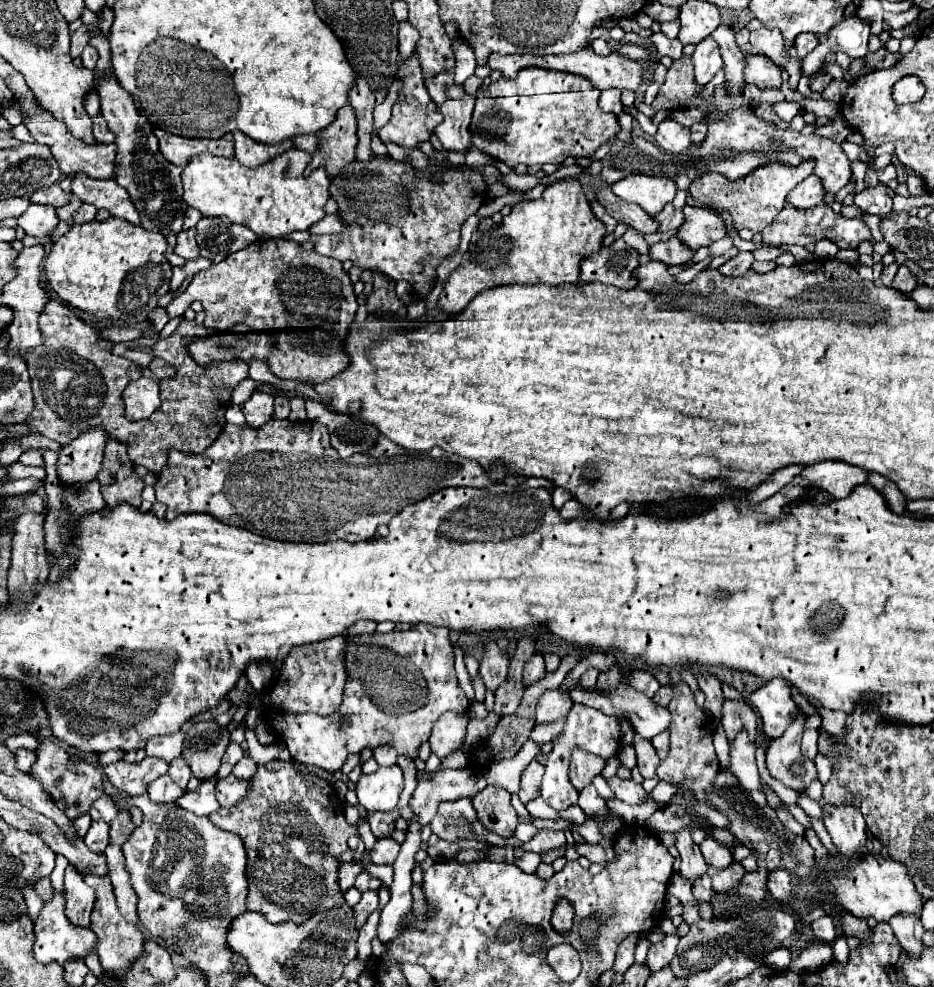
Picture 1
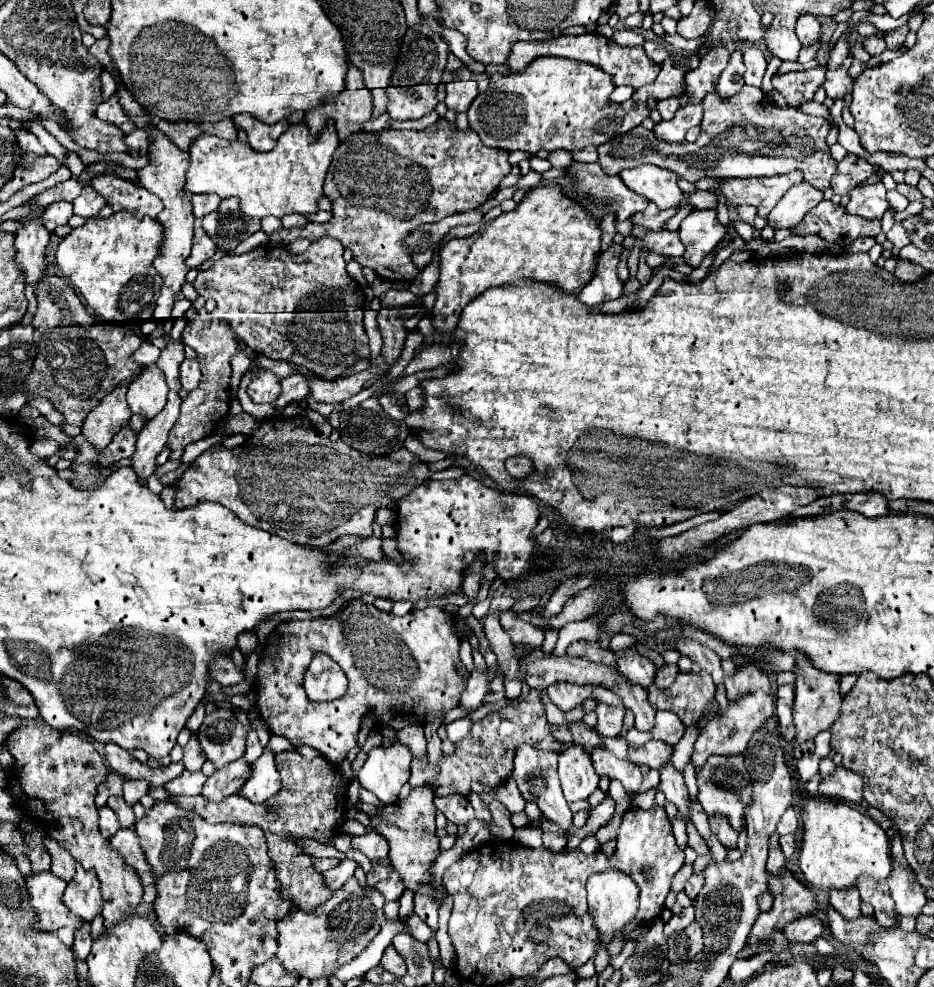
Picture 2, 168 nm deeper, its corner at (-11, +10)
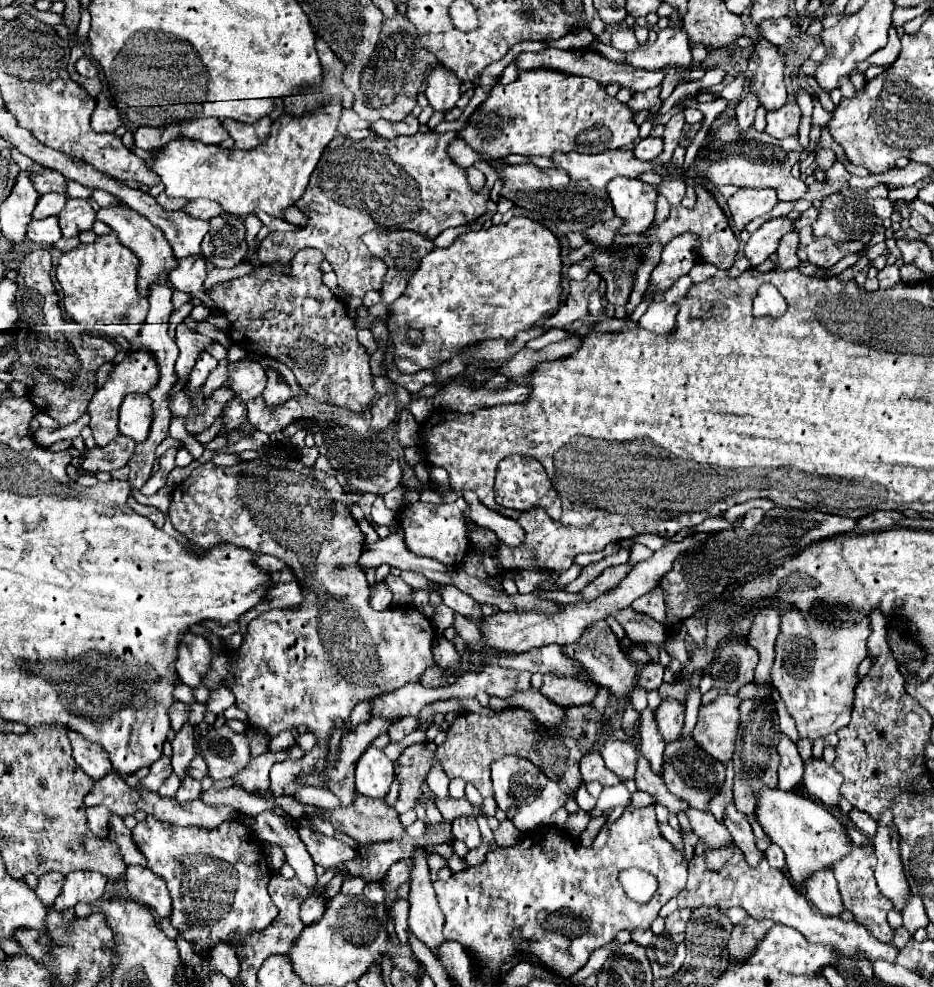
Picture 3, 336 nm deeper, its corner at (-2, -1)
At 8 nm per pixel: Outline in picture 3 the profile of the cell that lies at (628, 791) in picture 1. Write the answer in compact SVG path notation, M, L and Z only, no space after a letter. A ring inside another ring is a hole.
M590 751L582 757L580 761L580 773L582 773L582 781L590 783L590 781L600 781L604 787L606 785L618 785L620 779L618 775L614 775L602 761L598 751Z

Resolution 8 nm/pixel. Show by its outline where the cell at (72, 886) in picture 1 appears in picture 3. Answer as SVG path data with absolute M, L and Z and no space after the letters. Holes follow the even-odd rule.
M76 871L66 875L64 891L60 893L60 899L56 899L54 909L66 911L76 907L78 903L96 903L102 897L102 875L90 873L90 871Z

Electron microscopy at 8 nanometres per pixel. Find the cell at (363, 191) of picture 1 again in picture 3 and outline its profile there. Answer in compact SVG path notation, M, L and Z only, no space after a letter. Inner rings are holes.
M418 131L416 135L396 139L372 135L364 141L336 135L324 149L306 193L296 203L296 207L308 215L308 223L300 231L272 231L262 239L258 245L260 263L272 263L278 259L286 265L288 273L296 247L314 247L332 263L334 273L338 275L338 285L348 295L364 297L372 289L382 289L386 263L368 251L362 241L366 231L386 231L386 219L402 219L402 229L436 237L444 229L468 225L486 213L490 191L488 187L472 191L466 169L448 155L448 145L454 139L458 139L456 131L444 135Z

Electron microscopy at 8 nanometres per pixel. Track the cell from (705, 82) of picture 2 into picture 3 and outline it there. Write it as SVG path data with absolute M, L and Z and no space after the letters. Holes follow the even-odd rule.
M680 109L680 111L666 123L666 129L664 129L664 151L656 157L656 163L662 163L662 165L670 163L672 153L674 153L674 149L676 149L676 145L678 145L680 135L682 135L684 123L686 123L686 121L684 121L684 109Z

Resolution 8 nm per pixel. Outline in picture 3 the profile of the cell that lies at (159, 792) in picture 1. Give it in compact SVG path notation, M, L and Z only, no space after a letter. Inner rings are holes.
M188 777L188 779L184 779L184 781L182 781L180 789L176 791L176 801L178 801L178 803L194 801L194 799L198 799L198 797L200 797L200 793L202 793L202 785L200 785L200 781L196 781L196 779Z

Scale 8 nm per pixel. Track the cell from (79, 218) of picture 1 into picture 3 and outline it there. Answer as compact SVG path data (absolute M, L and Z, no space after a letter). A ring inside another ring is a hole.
M68 199L68 207L58 215L64 237L78 235L80 231L90 231L96 221L96 211L86 199Z

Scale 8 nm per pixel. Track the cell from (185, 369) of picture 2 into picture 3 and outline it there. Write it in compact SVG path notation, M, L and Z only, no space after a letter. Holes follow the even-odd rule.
M184 389L176 391L170 397L170 411L172 411L172 415L178 415L178 417L186 417L188 415L188 411L190 411L190 399L184 393Z

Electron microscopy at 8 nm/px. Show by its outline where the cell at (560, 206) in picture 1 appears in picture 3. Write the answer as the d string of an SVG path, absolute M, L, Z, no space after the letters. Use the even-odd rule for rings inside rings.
M512 217L508 223L500 223L500 225L492 225L490 229L480 229L480 231L468 231L462 233L460 237L456 237L456 241L446 247L446 249L434 249L432 253L428 253L418 271L410 277L408 287L404 291L404 295L390 305L390 319L388 319L388 331L390 337L394 341L394 363L400 369L400 373L418 373L422 369L434 369L436 365L448 361L454 357L454 353L458 353L460 349L464 349L466 345L480 341L480 339L514 339L514 335L522 329L530 329L534 323L542 321L544 317L552 315L556 311L556 307L560 307L560 297L562 297L562 255L560 255L562 247L558 237L544 227L540 221L534 221L530 217Z

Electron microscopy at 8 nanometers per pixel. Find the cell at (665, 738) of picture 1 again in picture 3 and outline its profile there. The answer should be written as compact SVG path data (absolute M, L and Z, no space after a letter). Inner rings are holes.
M666 699L660 703L660 707L654 711L658 729L666 743L672 743L678 739L682 725L684 725L684 707L680 703L672 703L672 699Z

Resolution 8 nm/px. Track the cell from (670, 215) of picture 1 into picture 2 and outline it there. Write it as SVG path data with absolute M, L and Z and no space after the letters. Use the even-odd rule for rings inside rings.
M653 202L647 204L645 210L641 210L637 216L631 216L631 222L633 224L641 224L645 226L647 230L663 230L665 222L677 212L677 208L669 208L669 210L659 210Z

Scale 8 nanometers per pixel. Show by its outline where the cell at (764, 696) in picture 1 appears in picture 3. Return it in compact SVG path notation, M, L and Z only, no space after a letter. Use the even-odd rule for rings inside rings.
M780 733L780 743L778 743L778 755L780 755L780 767L778 767L778 777L780 777L780 789L792 789L802 781L804 775L804 761L798 755L796 743Z

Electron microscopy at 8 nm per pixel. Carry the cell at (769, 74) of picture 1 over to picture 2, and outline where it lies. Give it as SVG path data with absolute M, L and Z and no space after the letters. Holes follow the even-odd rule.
M819 66L805 72L789 72L783 76L773 76L773 86L785 96L787 106L799 108L803 102L813 100L815 90L825 82L825 72L827 68Z

